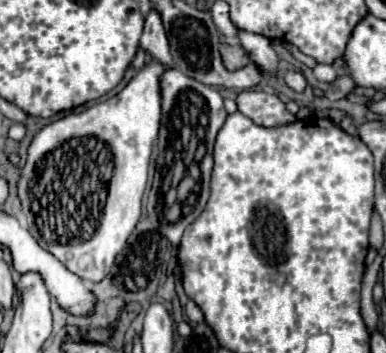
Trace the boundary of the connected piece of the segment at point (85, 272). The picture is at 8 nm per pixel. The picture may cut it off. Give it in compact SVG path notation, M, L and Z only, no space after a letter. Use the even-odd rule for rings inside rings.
M152 60L126 84L120 94L48 124L34 136L28 148L28 160L18 180L18 194L22 200L22 212L30 226L30 234L44 250L56 256L70 272L82 280L100 282L114 268L114 258L122 252L122 246L126 246L128 236L140 220L140 206L148 180L148 162L152 144L158 138L162 118L160 78L164 72L166 66L162 66L158 60ZM102 192L108 192L104 206Z

